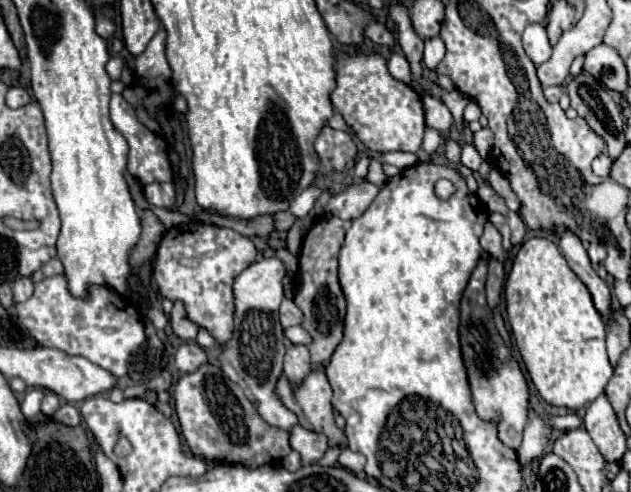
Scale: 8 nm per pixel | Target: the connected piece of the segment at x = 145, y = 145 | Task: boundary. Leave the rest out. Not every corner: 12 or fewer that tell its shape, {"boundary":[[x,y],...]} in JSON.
{"boundary":[[112,94],[110,118],[130,146],[128,172],[144,186],[172,182],[167,142]]}

